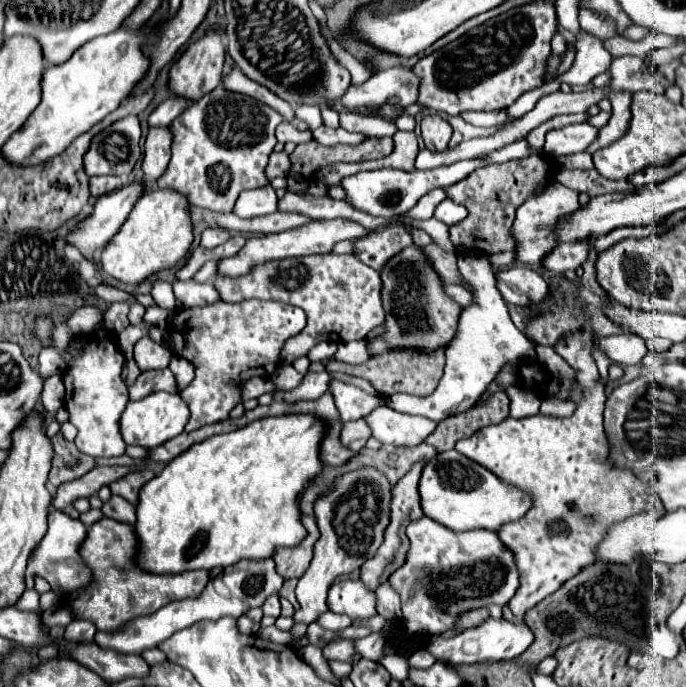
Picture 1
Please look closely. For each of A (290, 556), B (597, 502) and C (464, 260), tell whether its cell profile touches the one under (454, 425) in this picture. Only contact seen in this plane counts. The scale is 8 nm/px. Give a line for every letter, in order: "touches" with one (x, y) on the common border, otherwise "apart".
A: apart
B: touches (479, 429)
C: touches (458, 412)

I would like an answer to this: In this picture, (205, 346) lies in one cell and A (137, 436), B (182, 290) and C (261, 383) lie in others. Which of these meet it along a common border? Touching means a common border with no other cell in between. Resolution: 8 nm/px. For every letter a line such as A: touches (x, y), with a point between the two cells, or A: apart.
A: touches (187, 408)
B: touches (199, 306)
C: touches (248, 380)

